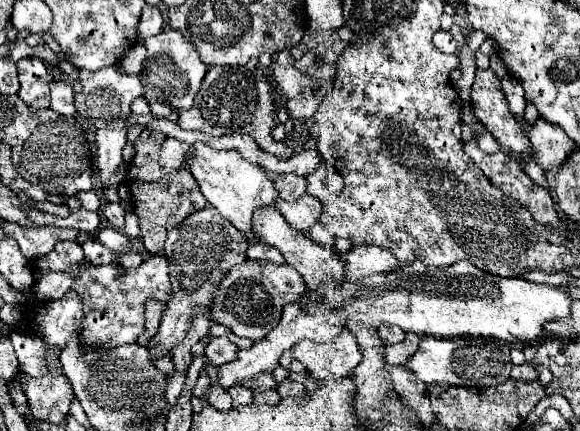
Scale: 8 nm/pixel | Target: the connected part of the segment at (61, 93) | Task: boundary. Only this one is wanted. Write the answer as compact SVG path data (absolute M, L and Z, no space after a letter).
M53 81L51 83L51 109L71 117L71 109L75 109L73 101L73 87L65 81Z

